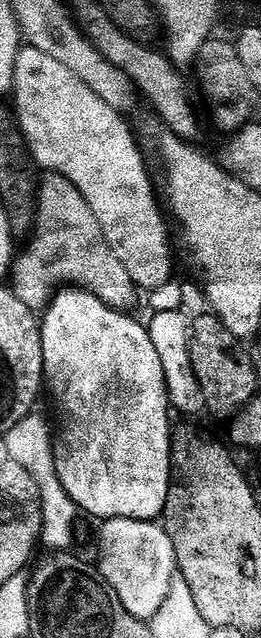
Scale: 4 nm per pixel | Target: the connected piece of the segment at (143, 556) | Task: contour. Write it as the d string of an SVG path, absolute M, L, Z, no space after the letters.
M129 518L107 519L101 526L98 542L98 572L118 596L132 616L151 621L169 594L170 580L175 574L173 541L157 523Z

